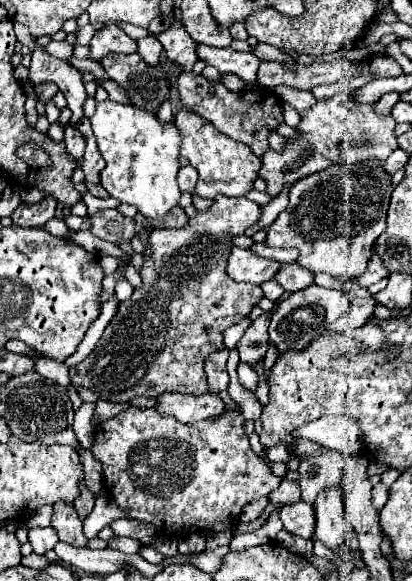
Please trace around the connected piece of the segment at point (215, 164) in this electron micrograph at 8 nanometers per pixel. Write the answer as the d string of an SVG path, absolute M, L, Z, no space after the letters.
M179 110L179 114L175 116L175 124L183 134L181 156L187 158L189 164L199 172L199 182L195 186L197 196L209 200L215 200L219 194L245 196L253 188L253 182L259 176L261 160L251 152L247 144L229 138L227 134L219 132L209 120L189 110Z

